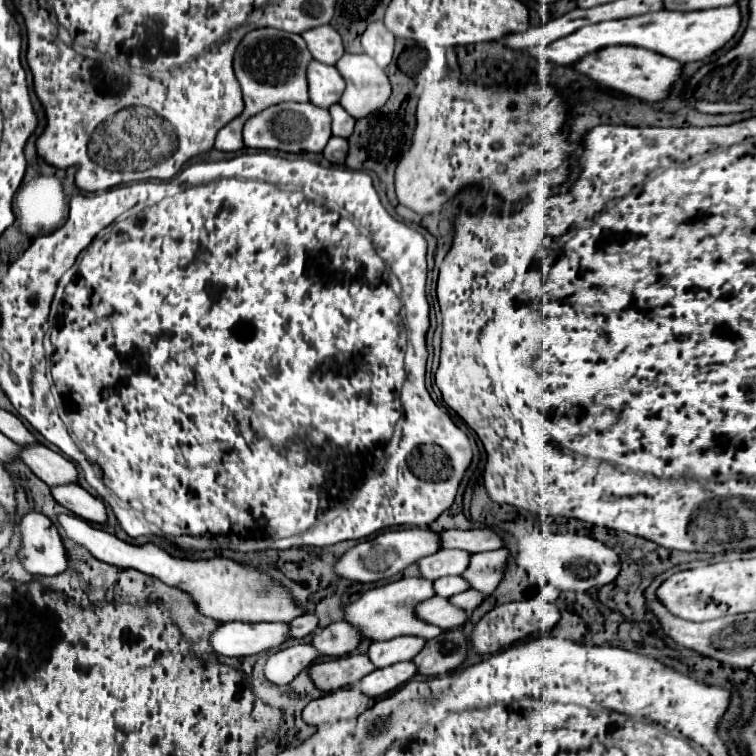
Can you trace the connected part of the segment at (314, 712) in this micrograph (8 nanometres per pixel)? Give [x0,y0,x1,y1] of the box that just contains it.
[303,681,369,725]

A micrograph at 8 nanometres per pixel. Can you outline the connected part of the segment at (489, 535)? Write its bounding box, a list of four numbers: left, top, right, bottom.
[441,527,505,553]

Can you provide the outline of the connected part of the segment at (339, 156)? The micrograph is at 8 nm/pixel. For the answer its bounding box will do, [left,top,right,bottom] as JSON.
[323,137,349,165]

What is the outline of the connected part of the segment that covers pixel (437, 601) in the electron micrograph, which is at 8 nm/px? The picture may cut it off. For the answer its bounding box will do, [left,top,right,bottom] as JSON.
[417,597,469,631]

